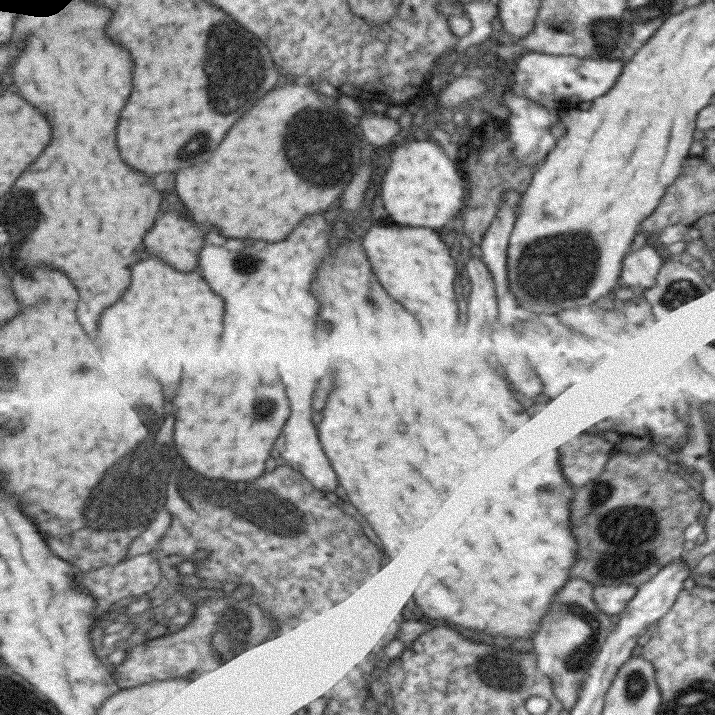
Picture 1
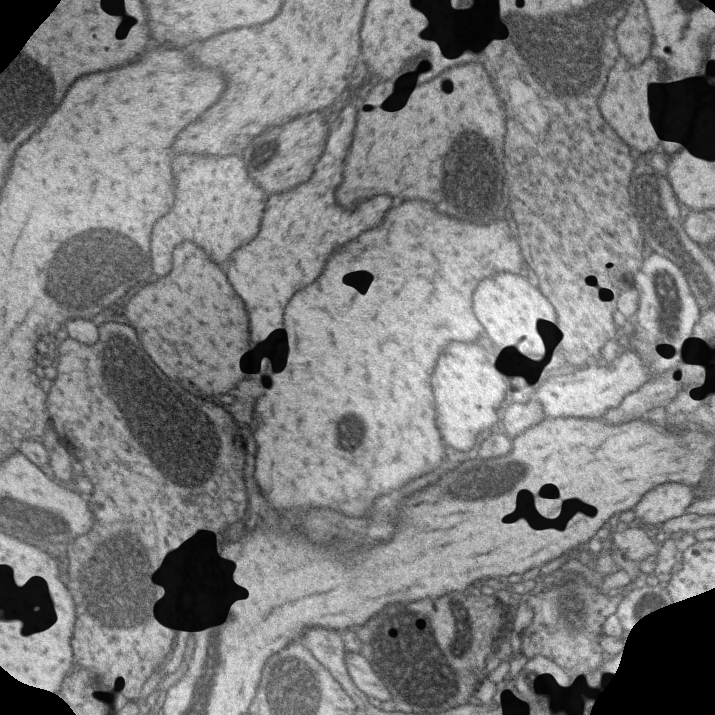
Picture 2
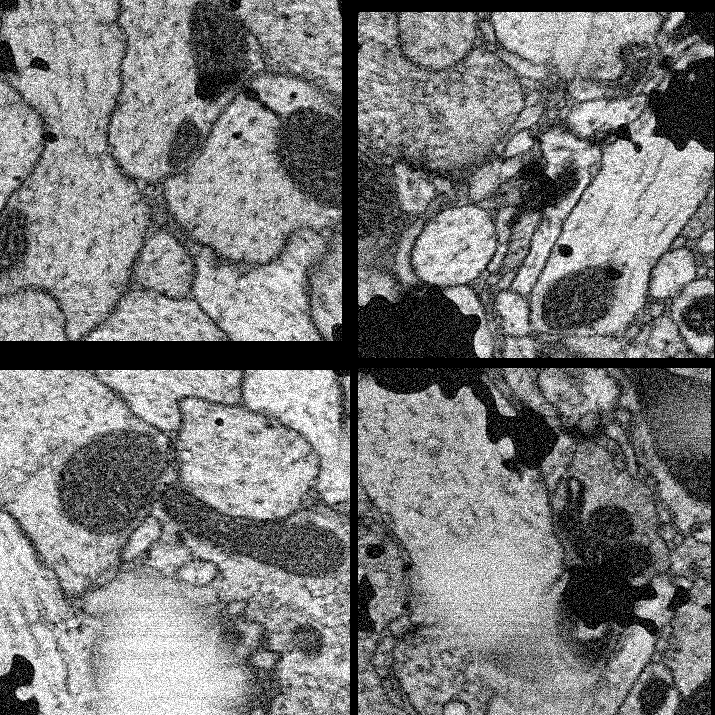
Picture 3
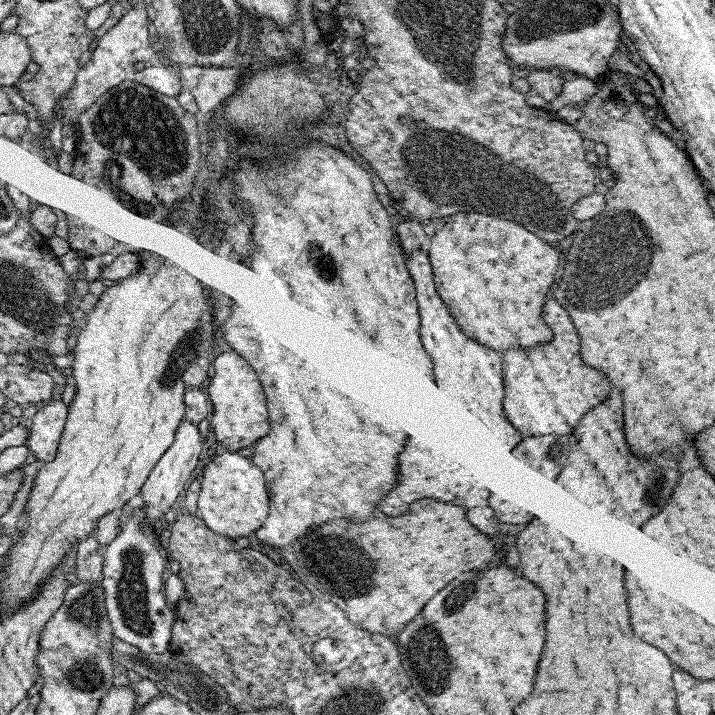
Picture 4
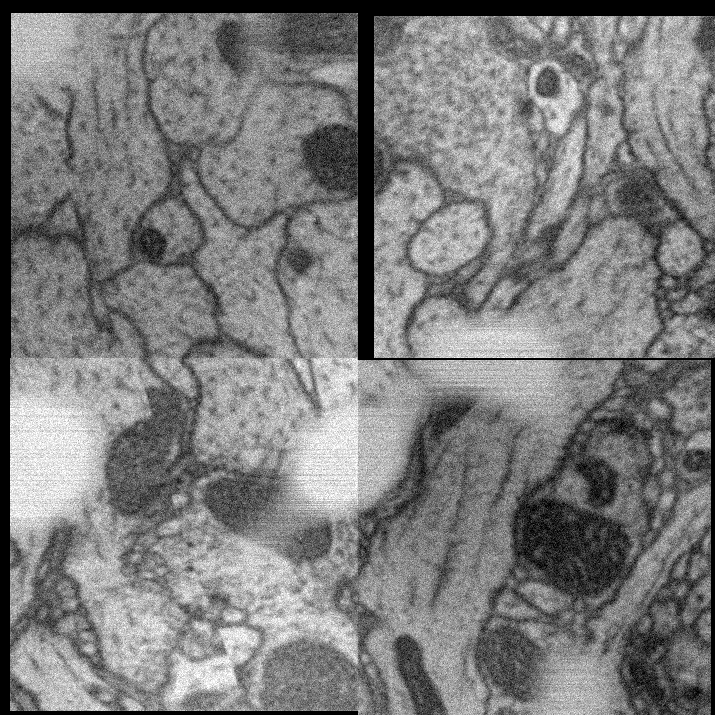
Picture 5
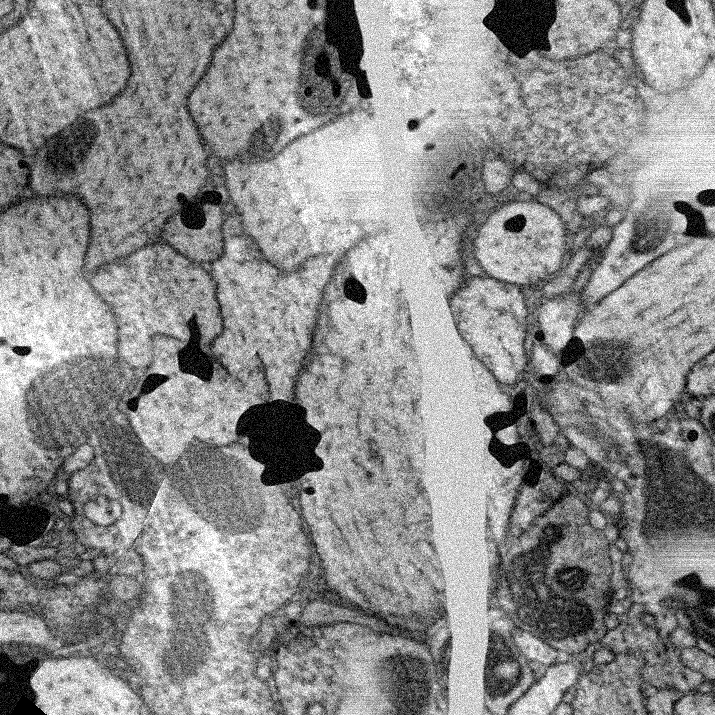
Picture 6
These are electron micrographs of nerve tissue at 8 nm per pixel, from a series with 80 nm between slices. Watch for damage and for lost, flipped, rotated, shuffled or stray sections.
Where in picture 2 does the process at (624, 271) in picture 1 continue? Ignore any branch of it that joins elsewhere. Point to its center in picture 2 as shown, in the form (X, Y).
(666, 501)

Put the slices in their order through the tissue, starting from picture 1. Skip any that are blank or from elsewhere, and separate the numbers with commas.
1, 3, 6, 4, 2, 5

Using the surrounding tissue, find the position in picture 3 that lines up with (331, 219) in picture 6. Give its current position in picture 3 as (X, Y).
(275, 187)

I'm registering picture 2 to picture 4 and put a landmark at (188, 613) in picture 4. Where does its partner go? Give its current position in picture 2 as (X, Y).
(621, 273)

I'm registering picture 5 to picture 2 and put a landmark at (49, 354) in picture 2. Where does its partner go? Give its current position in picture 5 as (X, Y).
(153, 561)

